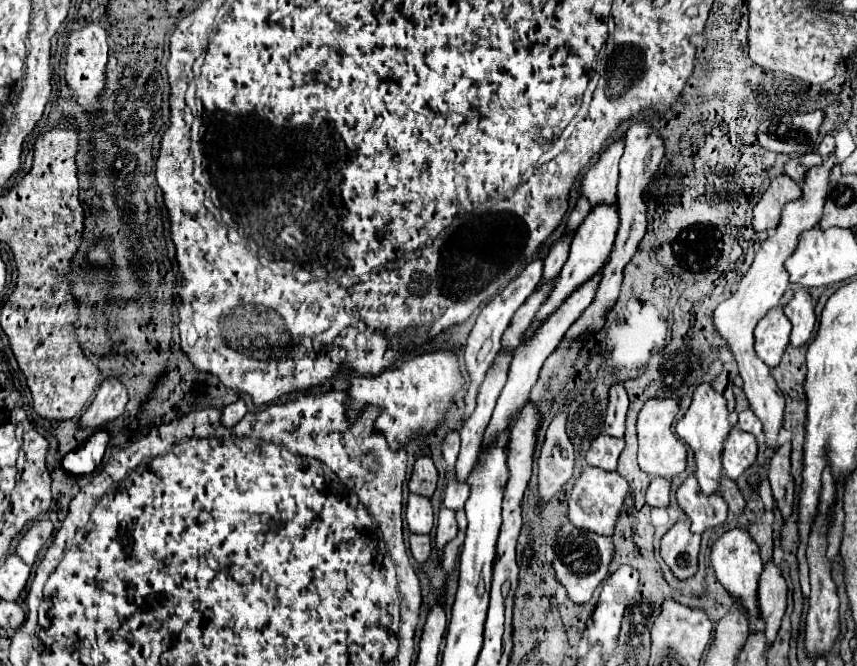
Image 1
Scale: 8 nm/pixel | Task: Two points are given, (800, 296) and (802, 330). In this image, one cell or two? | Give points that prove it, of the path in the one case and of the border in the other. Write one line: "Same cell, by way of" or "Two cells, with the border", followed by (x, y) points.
Same cell, by way of (803, 320)

